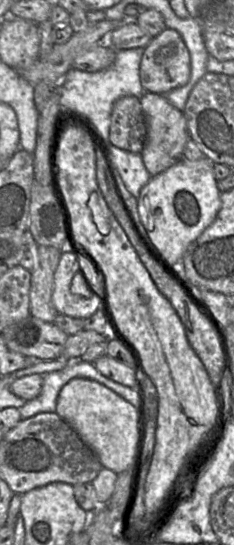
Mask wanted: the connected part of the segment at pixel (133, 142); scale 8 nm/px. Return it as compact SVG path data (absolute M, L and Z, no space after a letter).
M127 95L116 100L111 112L110 142L125 151L141 153L146 135L146 119L140 98Z

